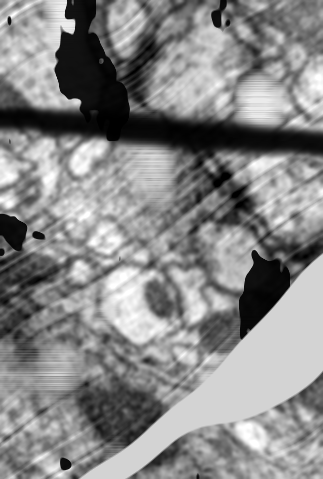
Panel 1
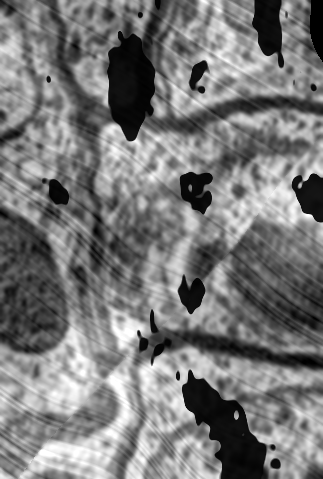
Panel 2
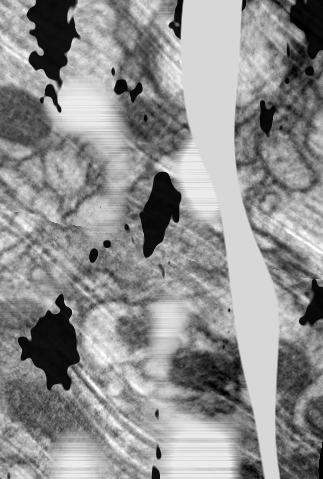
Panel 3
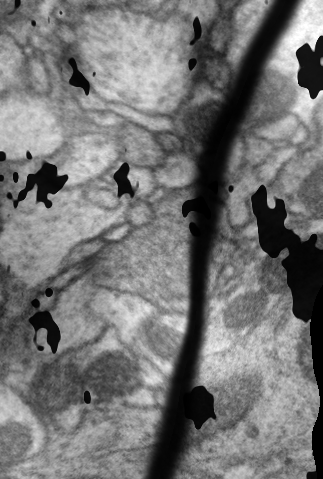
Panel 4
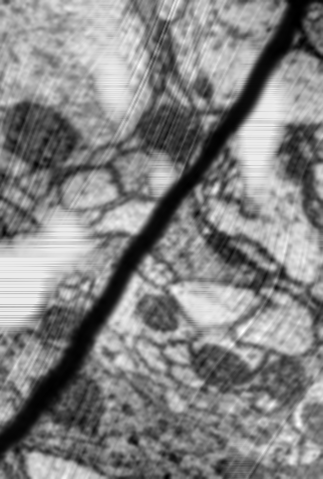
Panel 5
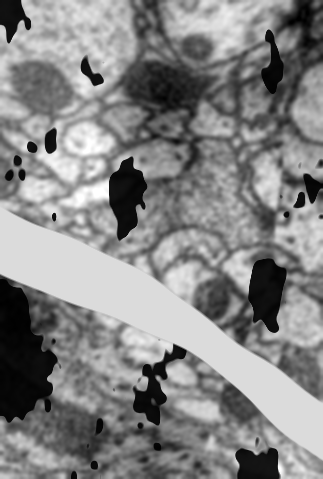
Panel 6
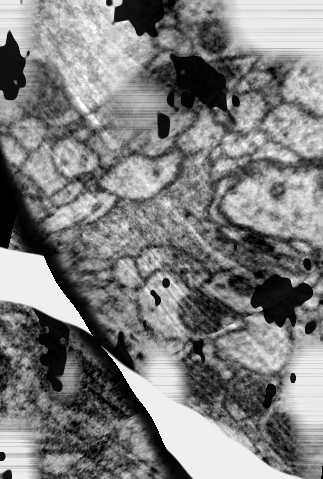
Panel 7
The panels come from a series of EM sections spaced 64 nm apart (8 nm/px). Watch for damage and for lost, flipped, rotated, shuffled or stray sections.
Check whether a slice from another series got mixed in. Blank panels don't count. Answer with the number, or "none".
2

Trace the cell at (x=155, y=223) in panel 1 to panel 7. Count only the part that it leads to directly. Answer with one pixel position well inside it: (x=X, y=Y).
(x=177, y=218)

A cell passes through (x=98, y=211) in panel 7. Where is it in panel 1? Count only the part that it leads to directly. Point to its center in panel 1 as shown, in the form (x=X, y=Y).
(x=6, y=200)

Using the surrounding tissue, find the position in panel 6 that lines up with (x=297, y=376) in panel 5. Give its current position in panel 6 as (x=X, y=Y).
(x=313, y=366)

